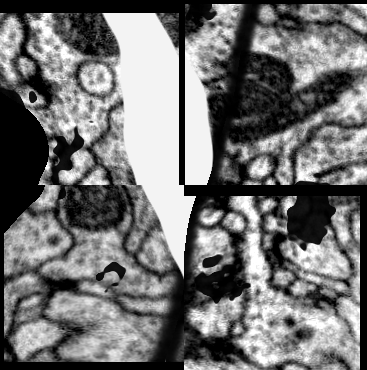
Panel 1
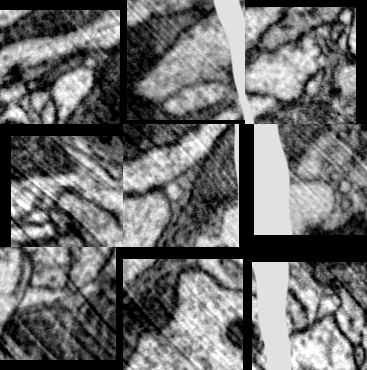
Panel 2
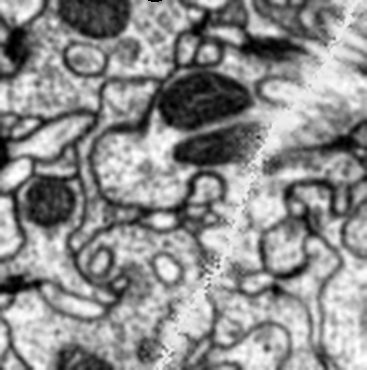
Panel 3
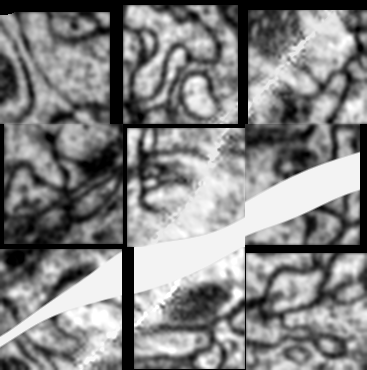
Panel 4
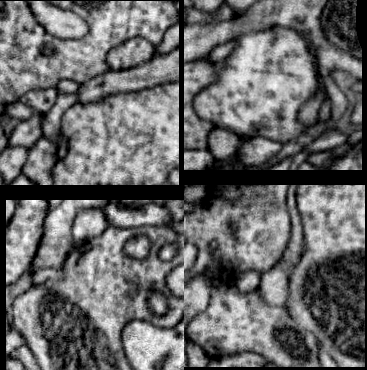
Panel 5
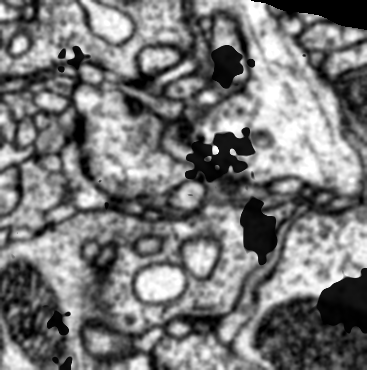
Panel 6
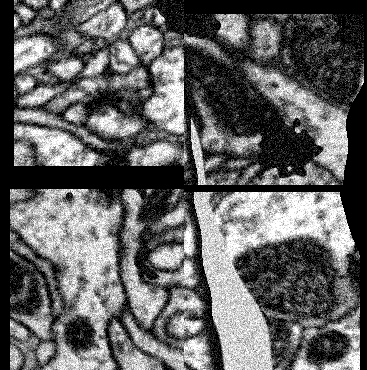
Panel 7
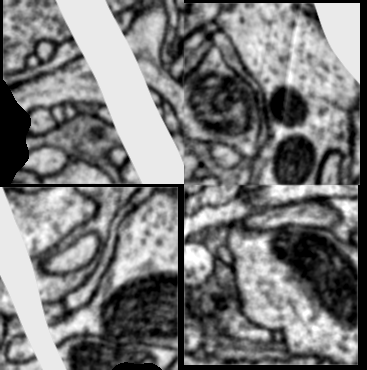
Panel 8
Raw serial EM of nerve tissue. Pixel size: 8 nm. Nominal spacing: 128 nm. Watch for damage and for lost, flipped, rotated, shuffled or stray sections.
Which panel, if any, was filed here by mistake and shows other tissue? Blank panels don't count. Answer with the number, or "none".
2

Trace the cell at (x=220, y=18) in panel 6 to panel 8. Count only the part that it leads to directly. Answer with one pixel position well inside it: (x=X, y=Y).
(x=298, y=281)

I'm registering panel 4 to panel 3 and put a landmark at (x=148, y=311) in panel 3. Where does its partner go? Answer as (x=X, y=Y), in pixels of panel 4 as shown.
(x=192, y=73)

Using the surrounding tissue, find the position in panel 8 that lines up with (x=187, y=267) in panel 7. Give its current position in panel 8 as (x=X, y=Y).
(x=71, y=279)

